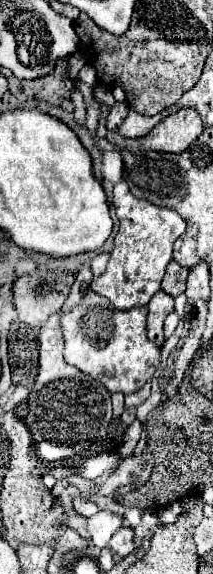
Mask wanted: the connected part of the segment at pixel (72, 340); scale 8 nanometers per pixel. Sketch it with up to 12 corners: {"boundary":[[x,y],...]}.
{"boundary":[[89,288],[61,314],[65,360],[109,392],[135,392],[161,348],[147,308]]}

